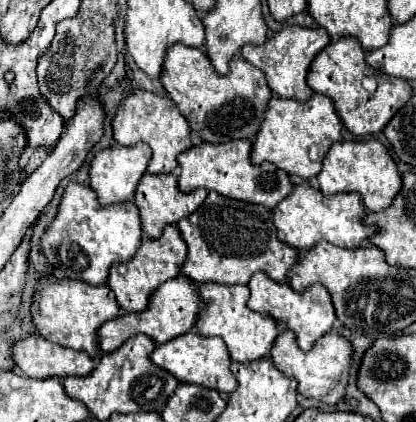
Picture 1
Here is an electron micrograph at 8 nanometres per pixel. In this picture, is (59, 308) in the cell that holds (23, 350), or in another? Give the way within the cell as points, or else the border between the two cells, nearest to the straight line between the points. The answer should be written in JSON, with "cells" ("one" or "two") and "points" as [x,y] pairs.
{"cells":"two","points":[[37,334],[46,339],[46,341],[51,341],[68,349],[86,351],[90,357],[93,357]]}

